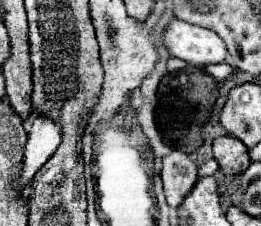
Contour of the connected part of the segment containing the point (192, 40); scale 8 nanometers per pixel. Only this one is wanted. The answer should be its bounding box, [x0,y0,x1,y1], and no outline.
[163,20,227,66]

